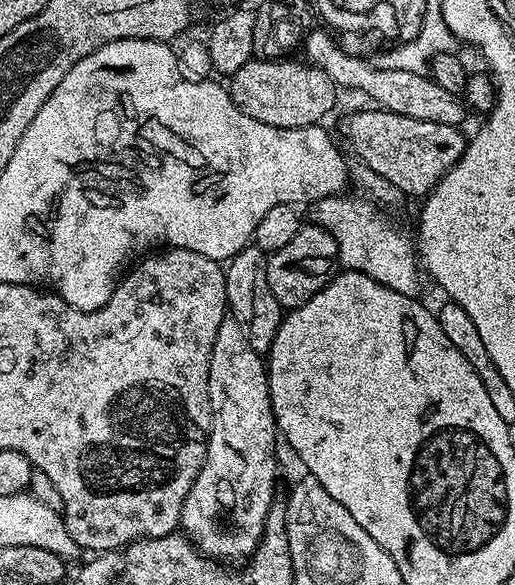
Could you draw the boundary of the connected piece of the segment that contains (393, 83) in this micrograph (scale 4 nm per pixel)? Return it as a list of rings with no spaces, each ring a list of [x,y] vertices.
[[[315,28],[306,35],[305,50],[307,46],[307,55],[305,55],[305,58],[310,65],[321,68],[321,72],[325,72],[325,76],[332,78],[335,81],[336,87],[343,89],[344,86],[347,90],[360,90],[361,93],[368,94],[375,101],[372,103],[378,109],[397,112],[401,116],[409,116],[413,120],[429,120],[429,124],[449,124],[450,126],[457,127],[464,125],[463,121],[466,120],[467,114],[469,115],[469,110],[462,97],[457,96],[453,92],[449,92],[446,88],[441,88],[441,84],[437,84],[426,73],[397,72],[396,70],[382,70],[381,68],[377,68],[371,65],[366,57],[358,58],[357,55],[350,54],[347,50],[342,50],[335,43],[336,35],[328,32],[326,29],[323,30]]]

